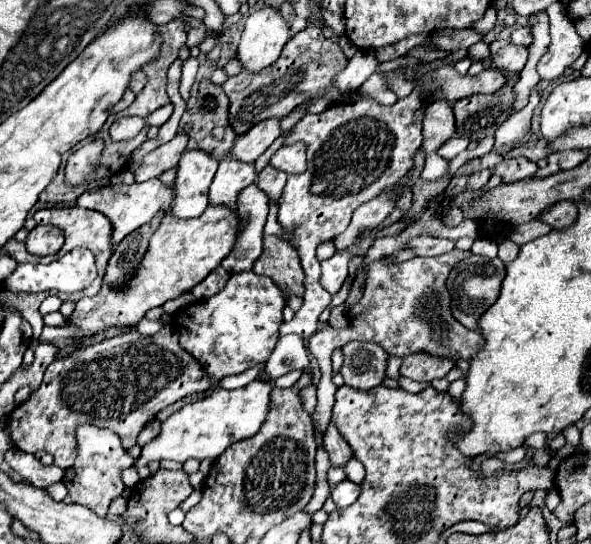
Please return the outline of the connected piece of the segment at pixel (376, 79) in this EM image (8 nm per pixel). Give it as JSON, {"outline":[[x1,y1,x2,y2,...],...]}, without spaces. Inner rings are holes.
{"outline":[[373,73,363,85,361,91,373,99,377,99,383,105,391,105,393,101,397,101,397,95,393,93,393,89,389,87,389,75,391,73]]}

